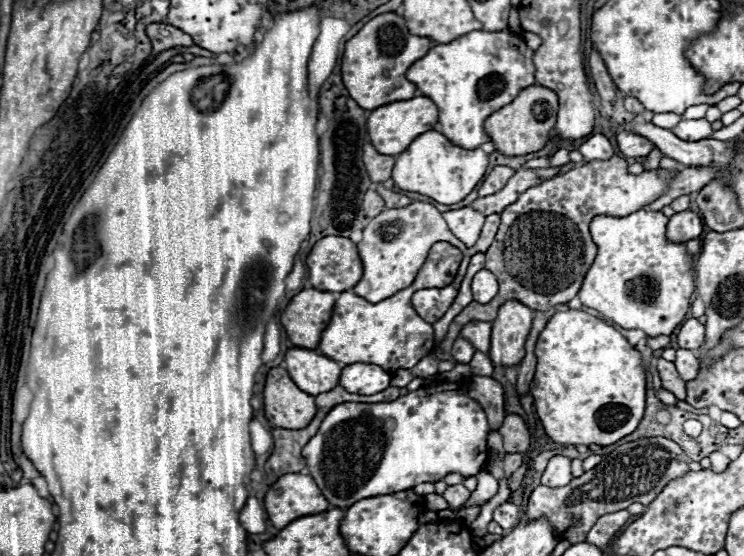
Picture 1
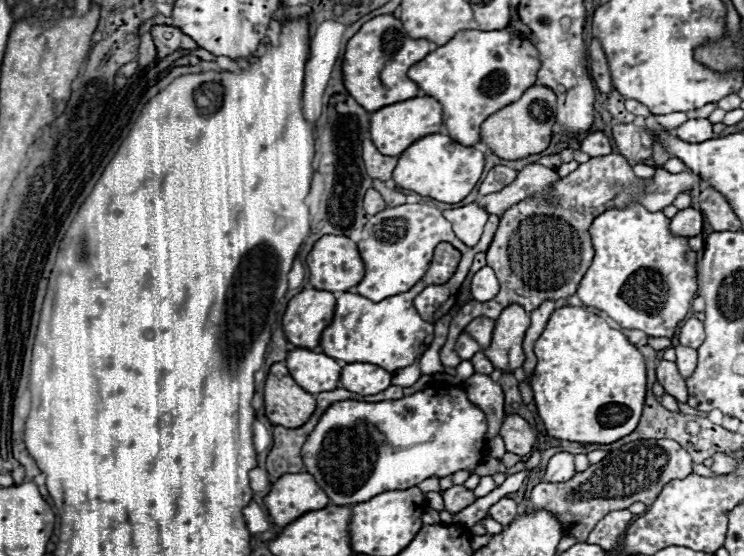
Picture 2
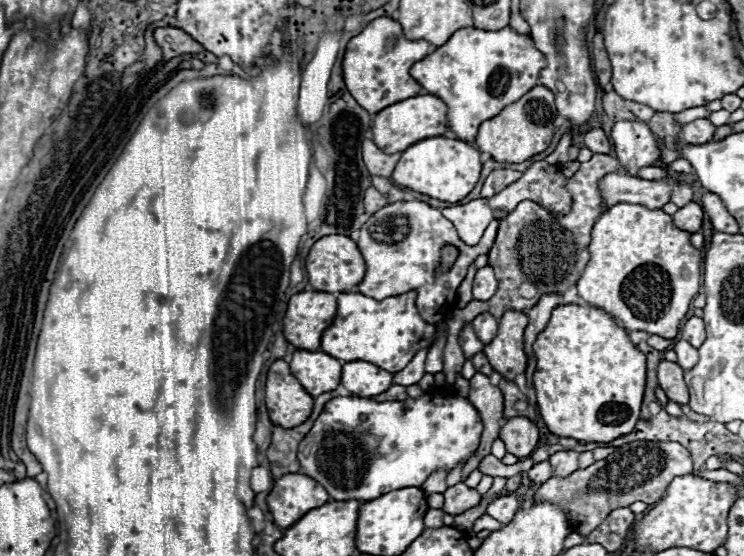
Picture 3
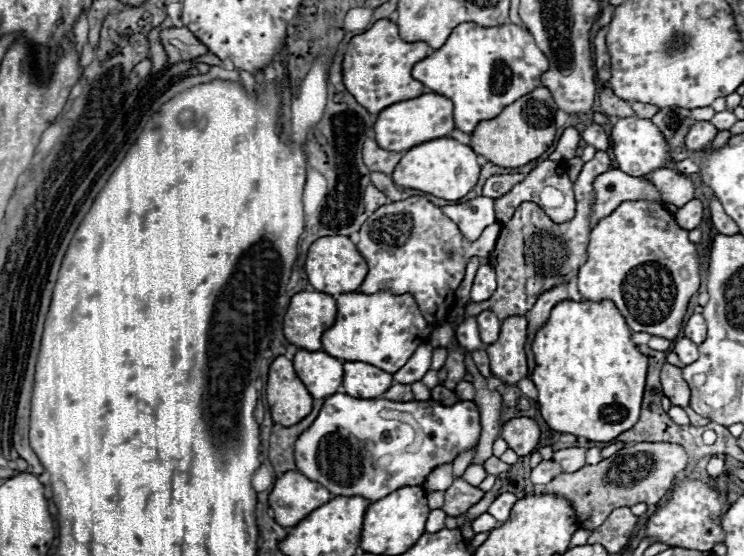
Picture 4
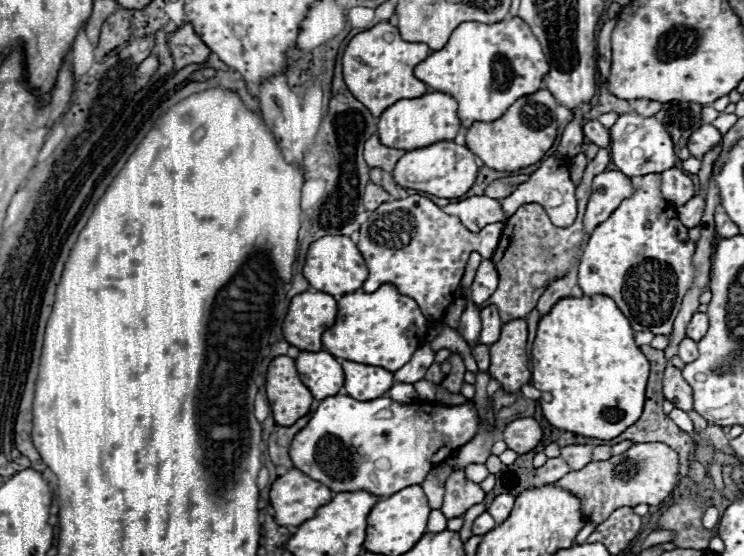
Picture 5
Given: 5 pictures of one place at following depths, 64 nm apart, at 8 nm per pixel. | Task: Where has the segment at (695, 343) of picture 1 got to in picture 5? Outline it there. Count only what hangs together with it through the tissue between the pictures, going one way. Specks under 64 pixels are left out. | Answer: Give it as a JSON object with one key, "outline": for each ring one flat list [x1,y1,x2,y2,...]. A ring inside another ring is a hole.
{"outline":[[696,312,692,316,688,328,686,328,686,336,692,338,694,342,700,342,704,338,706,330,708,330,708,318,706,318,706,314,704,312]]}

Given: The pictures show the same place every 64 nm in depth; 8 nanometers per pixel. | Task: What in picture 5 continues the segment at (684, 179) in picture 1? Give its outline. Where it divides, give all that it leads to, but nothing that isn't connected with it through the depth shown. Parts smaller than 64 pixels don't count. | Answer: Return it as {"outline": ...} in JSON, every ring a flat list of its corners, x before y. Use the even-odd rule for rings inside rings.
{"outline":[[618,170,602,172,594,178,594,192,590,196,586,216,584,216,584,230,590,234,594,226,604,222,624,198,634,196,634,186,628,176]]}

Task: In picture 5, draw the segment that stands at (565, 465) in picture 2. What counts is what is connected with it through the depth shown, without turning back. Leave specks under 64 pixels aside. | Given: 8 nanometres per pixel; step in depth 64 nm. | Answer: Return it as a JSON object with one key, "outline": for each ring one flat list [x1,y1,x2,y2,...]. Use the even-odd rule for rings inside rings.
{"outline":[[578,444,578,446,564,446,560,450,560,458,570,466,570,470,580,470,592,460,592,448,588,444]]}

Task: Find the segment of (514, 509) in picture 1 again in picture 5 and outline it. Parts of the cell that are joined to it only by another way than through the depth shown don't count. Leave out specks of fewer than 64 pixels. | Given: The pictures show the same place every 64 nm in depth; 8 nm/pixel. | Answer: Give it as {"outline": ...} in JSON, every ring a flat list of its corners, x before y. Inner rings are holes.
{"outline":[[500,494,494,498,494,502,488,506,488,514,496,520,496,524,502,524,508,518,514,500,516,500,516,496,512,496,512,494]]}

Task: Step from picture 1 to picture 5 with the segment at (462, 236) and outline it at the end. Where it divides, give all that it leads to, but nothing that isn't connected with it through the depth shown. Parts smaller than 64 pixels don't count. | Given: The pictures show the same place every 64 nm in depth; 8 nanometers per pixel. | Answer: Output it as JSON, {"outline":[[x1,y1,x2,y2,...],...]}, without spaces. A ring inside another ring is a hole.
{"outline":[[472,196,462,202,454,202,442,208,446,214,456,216,470,232,480,232,484,226,504,222,504,212,498,200,488,196]]}

